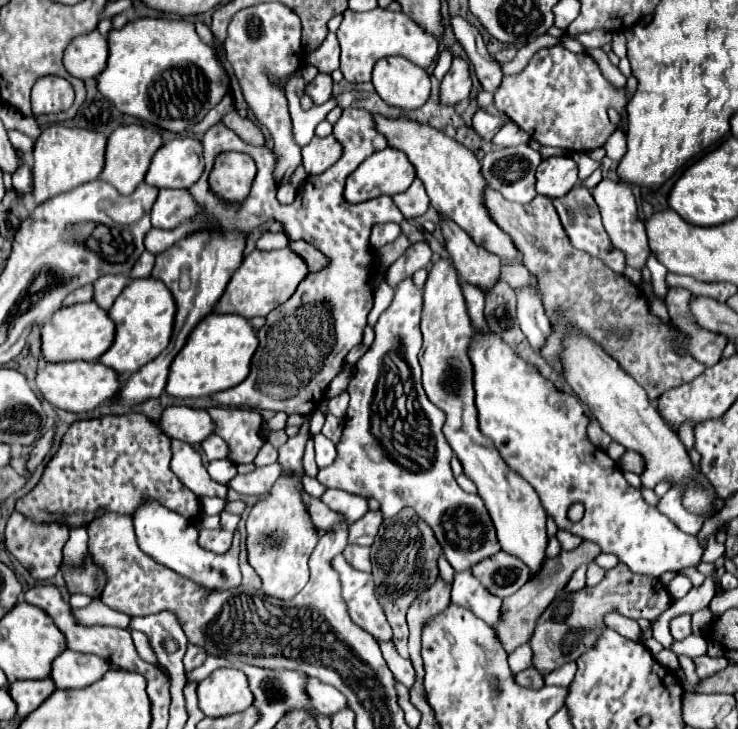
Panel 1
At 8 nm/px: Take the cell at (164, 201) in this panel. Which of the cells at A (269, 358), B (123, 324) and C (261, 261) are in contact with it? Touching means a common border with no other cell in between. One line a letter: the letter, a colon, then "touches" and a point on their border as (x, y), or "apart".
A: touches (188, 219)
B: apart
C: apart

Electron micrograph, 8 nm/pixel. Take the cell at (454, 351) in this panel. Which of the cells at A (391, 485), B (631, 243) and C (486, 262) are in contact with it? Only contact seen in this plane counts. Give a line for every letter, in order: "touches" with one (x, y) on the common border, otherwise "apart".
A: touches (421, 378)
B: apart
C: touches (455, 269)

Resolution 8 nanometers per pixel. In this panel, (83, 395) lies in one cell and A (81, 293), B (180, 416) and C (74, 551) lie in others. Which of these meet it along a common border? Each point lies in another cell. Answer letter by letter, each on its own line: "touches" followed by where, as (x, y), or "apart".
A: apart
B: apart
C: apart

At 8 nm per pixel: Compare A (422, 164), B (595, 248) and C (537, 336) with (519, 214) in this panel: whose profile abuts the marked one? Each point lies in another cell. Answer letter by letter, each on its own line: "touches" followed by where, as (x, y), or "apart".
A: touches (498, 225)
B: touches (576, 247)
C: touches (547, 319)

